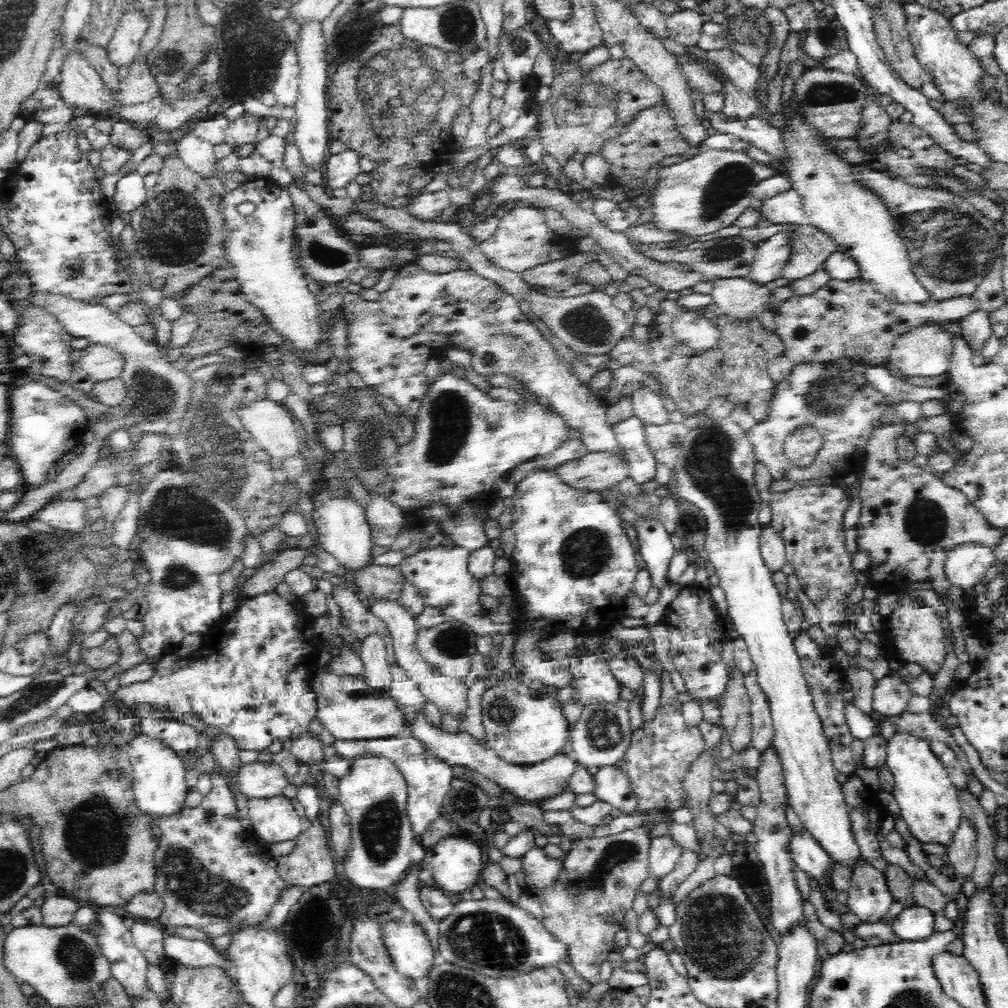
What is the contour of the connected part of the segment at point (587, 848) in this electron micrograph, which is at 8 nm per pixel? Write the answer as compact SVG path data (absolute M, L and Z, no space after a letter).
M651 824L616 835L580 837L562 858L556 881L538 893L543 909L540 923L556 941L564 944L565 958L590 984L598 982L598 972L608 954L616 948L614 935L623 928L626 911L632 908L637 890L646 878L646 856L651 842Z

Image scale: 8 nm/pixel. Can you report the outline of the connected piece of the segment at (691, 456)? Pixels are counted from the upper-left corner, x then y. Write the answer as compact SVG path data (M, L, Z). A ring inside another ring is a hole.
M703 417L697 428L688 432L683 446L681 459L675 462L672 477L676 480L679 499L695 504L706 517L706 536L704 547L708 559L715 568L719 586L725 592L727 614L730 615L734 628L744 639L748 654L756 671L756 682L764 693L773 724L773 751L781 763L788 806L800 819L804 829L824 847L832 857L832 862L839 862L852 867L853 861L860 854L852 833L848 808L843 796L842 784L836 780L838 775L833 764L832 752L828 737L823 731L823 724L816 712L807 680L803 675L800 657L794 646L783 619L782 597L773 581L773 574L766 567L760 551L760 521L758 515L763 498L754 482L754 462L756 462L752 443L747 432L740 429L732 418L715 419Z

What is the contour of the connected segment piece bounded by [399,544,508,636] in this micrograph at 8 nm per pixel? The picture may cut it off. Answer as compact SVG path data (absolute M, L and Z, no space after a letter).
M440 545L434 550L420 549L400 563L400 570L408 582L420 592L426 607L439 608L448 618L465 622L478 636L496 636L508 633L508 627L494 624L480 615L481 584L470 575L468 564L471 553L464 548Z

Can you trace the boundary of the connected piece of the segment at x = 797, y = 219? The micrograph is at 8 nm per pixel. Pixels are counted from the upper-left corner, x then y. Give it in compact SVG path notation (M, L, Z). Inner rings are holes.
M790 186L763 202L760 213L777 225L808 224L800 193Z

